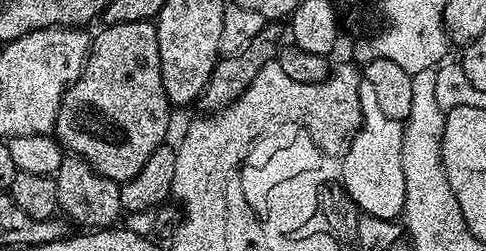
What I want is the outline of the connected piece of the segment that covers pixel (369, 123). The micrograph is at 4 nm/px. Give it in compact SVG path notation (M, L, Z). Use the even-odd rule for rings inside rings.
M364 79L357 88L361 126L352 139L341 164L339 180L348 200L364 214L381 220L396 220L406 203L406 179L402 167L404 124L385 115L376 101L375 90Z

